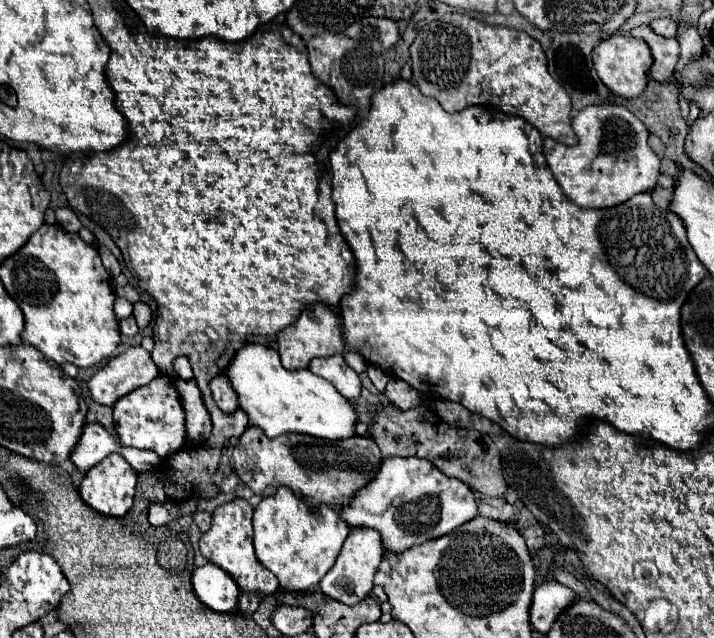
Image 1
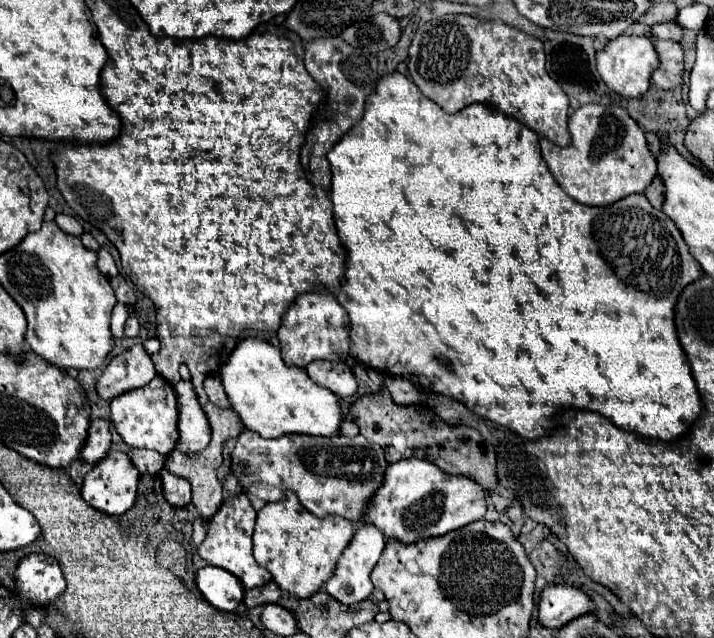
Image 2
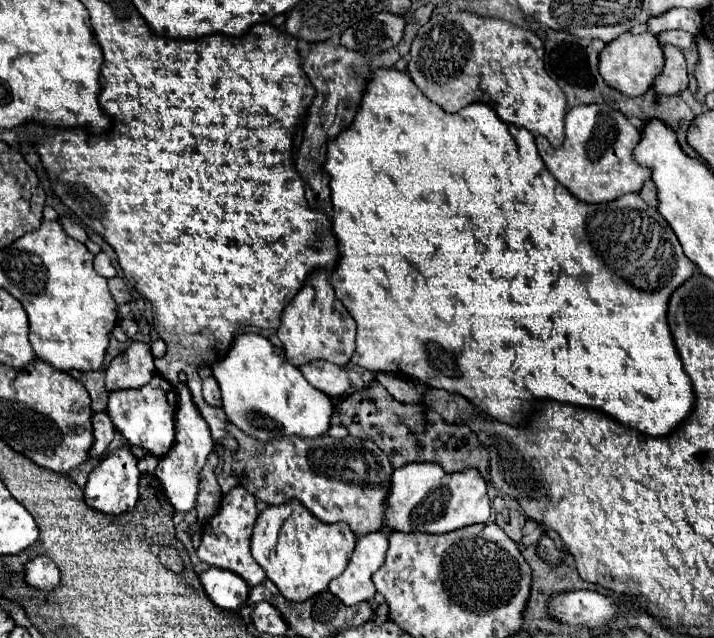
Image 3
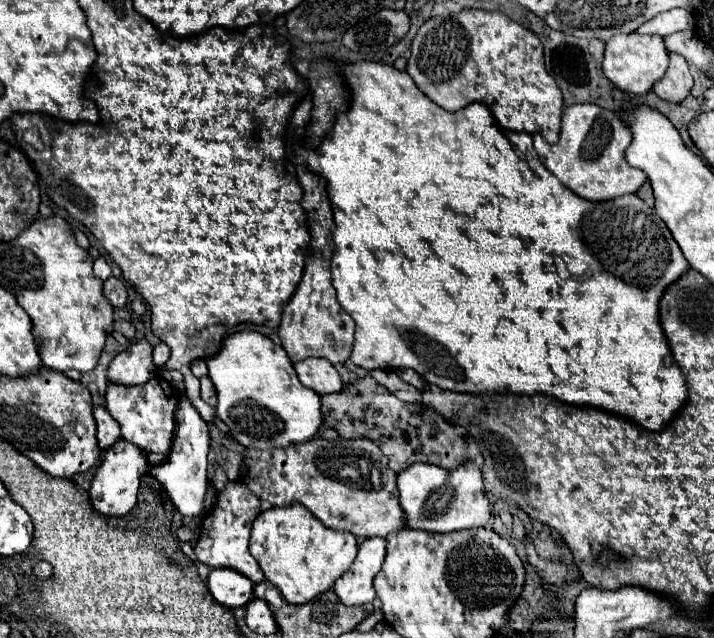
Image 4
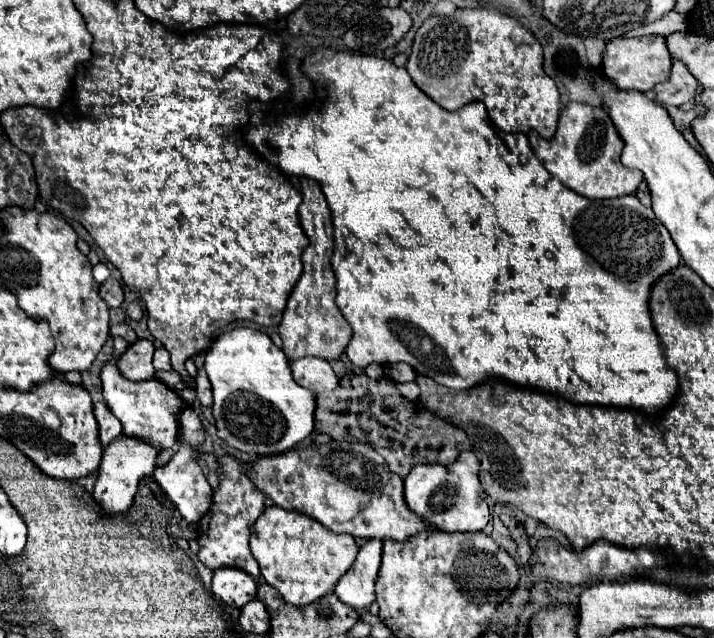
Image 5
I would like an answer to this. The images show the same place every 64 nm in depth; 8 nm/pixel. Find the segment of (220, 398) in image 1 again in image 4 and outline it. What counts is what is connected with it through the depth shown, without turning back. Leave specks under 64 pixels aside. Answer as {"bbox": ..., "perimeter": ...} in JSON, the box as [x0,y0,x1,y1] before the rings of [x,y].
{"bbox":[200,376,216,406],"perimeter":[[[202,376],[202,378],[200,378],[200,384],[202,384],[202,388],[200,388],[202,400],[204,400],[206,404],[214,406],[214,404],[216,404],[216,390],[214,390],[214,384],[212,384],[212,380],[210,380],[208,376]]]}

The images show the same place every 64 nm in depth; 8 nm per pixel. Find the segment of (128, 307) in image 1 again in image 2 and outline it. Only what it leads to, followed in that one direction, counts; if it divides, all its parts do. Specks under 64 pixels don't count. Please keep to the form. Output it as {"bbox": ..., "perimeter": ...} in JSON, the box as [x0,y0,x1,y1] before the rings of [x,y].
{"bbox":[112,304,128,338],"perimeter":[[[116,304],[112,312],[112,334],[116,338],[124,338],[124,322],[128,318],[128,306],[126,304]]]}

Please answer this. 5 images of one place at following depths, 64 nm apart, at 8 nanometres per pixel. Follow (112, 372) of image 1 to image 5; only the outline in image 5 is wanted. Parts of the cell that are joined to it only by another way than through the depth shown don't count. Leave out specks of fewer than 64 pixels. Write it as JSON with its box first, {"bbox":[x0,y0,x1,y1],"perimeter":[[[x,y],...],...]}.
{"bbox":[118,340,154,380],"perimeter":[[[138,340],[128,346],[128,350],[118,360],[120,372],[128,380],[150,380],[154,378],[154,366],[152,366],[152,354],[154,344],[150,340]]]}

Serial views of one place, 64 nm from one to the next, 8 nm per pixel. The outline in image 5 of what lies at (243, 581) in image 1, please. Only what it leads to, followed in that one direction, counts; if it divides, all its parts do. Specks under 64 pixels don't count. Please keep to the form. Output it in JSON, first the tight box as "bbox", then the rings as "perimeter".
{"bbox":[198,454,266,580],"perimeter":[[[226,454],[216,460],[216,468],[218,468],[220,484],[214,490],[214,498],[212,498],[212,506],[210,506],[208,514],[198,524],[198,544],[200,544],[198,558],[202,564],[206,564],[212,570],[230,566],[230,568],[244,570],[258,580],[260,578],[258,562],[254,560],[248,542],[250,542],[250,532],[252,532],[254,520],[266,508],[264,506],[266,496],[250,480],[250,468],[252,468],[250,462]]]}

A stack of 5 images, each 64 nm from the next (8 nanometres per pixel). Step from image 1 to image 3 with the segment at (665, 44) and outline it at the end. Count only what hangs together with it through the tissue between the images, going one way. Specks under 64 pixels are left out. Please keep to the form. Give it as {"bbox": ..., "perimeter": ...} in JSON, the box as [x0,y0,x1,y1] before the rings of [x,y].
{"bbox":[654,46,688,96],"perimeter":[[[664,46],[666,66],[662,74],[654,82],[654,92],[660,92],[662,96],[680,96],[688,88],[688,70],[686,70],[686,58],[678,48]]]}

